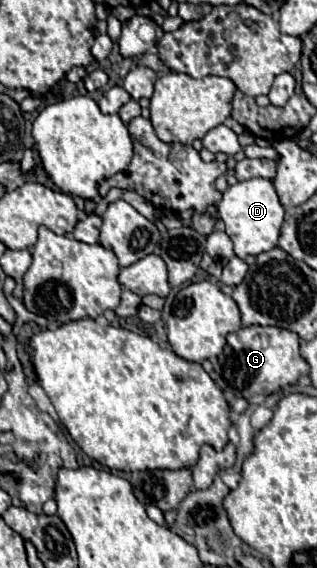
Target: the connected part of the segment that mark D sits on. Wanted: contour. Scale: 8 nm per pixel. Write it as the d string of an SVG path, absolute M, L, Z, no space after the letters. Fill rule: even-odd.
M252 178L228 186L222 202L218 204L218 214L220 220L226 224L226 234L232 238L234 252L238 258L246 258L250 254L258 256L262 252L276 248L280 226L284 222L284 206L276 194L272 180Z

